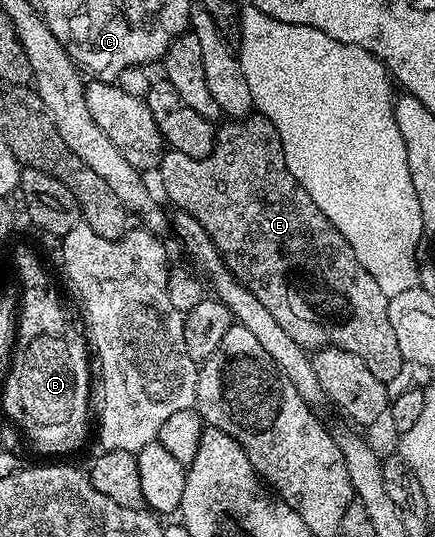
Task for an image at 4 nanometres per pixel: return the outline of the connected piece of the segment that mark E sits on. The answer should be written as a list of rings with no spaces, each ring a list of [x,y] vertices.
[[[251,113],[249,118],[230,120],[227,126],[219,125],[214,136],[214,147],[208,156],[193,158],[184,152],[167,149],[158,165],[157,177],[162,177],[166,194],[175,202],[179,211],[186,211],[203,225],[212,244],[219,250],[227,268],[256,296],[272,317],[288,332],[288,336],[307,352],[324,346],[344,348],[360,356],[368,364],[368,372],[376,380],[390,384],[404,369],[400,347],[388,321],[389,297],[368,276],[368,268],[356,260],[356,252],[344,236],[316,208],[312,196],[288,172],[276,124],[263,114]]]

